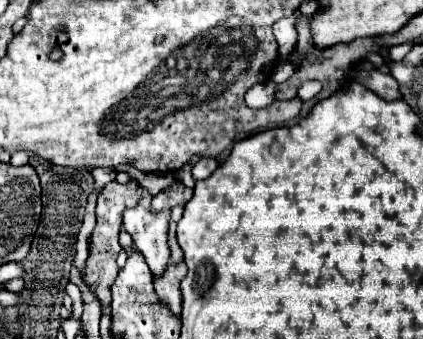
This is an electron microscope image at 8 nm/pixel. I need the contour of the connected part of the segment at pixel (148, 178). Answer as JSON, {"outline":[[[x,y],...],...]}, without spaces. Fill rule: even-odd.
{"outline":[[[121,164],[115,168],[117,172],[128,173],[140,186],[146,188],[152,197],[168,189],[173,181],[173,174],[170,173],[145,173],[130,164]]]}

